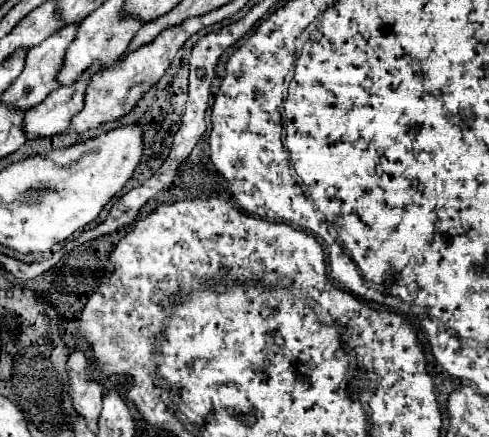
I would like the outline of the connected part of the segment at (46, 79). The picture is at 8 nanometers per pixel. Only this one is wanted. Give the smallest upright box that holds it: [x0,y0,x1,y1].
[2,24,80,110]

